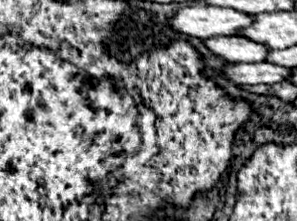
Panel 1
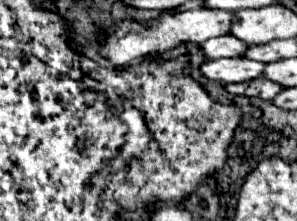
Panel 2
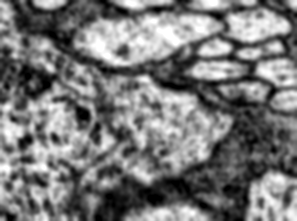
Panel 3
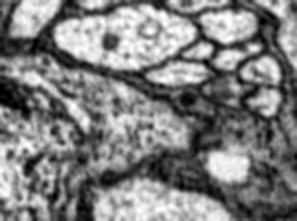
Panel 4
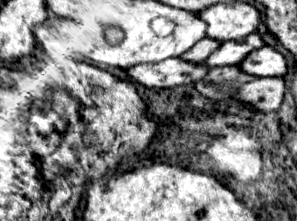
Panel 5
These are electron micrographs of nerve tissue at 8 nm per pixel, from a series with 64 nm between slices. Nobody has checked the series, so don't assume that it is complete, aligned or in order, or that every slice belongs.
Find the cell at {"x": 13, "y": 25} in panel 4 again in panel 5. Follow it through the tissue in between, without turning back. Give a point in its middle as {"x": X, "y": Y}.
{"x": 13, "y": 33}

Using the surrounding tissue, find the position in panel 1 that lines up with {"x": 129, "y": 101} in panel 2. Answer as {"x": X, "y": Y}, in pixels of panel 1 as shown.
{"x": 136, "y": 104}

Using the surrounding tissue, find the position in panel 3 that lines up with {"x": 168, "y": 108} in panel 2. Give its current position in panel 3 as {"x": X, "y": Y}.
{"x": 168, "y": 108}

